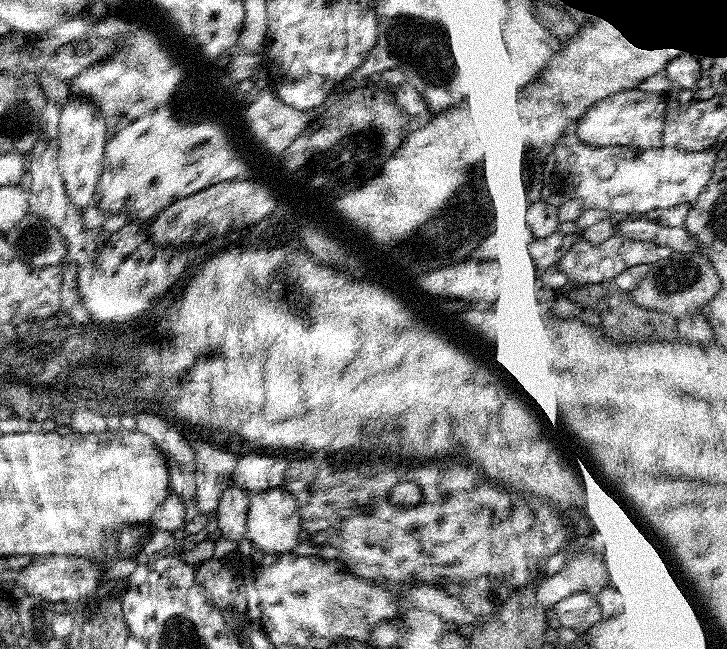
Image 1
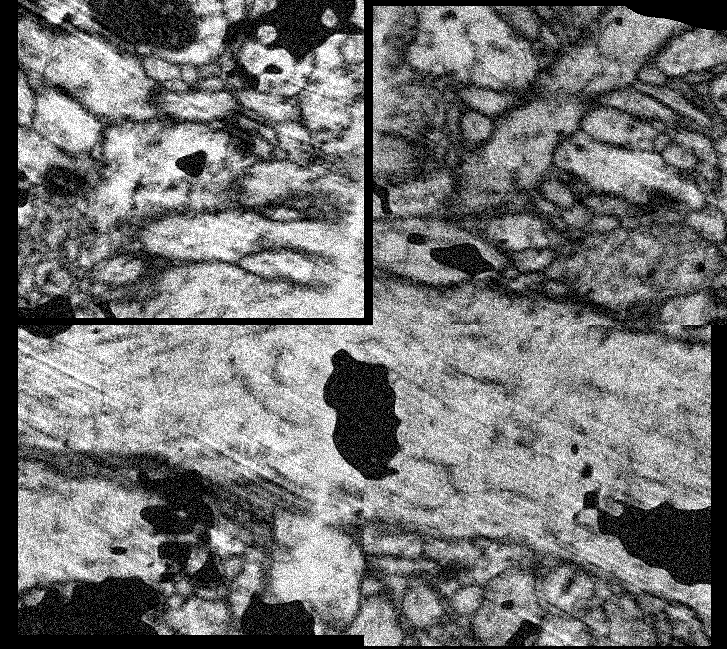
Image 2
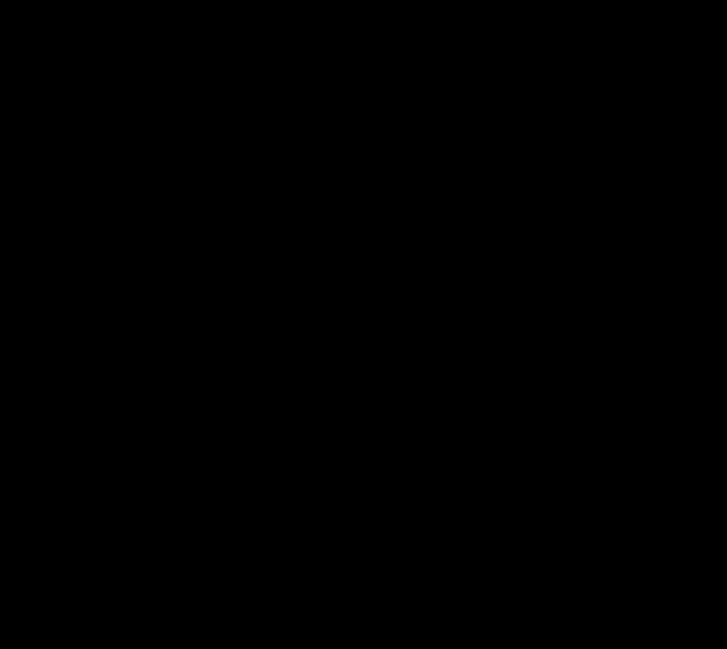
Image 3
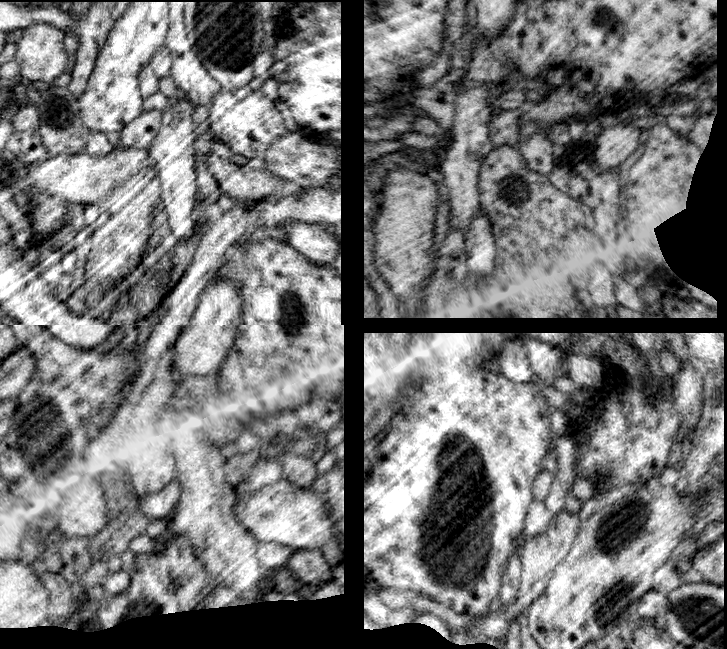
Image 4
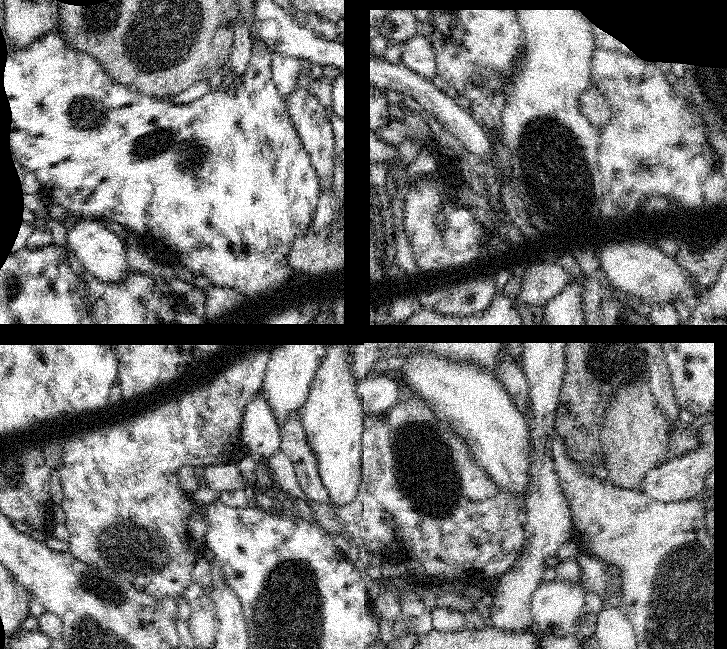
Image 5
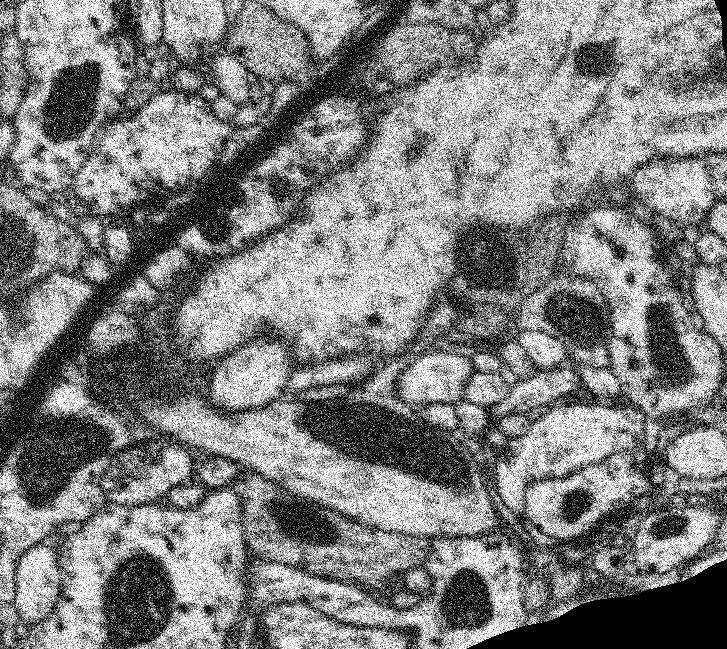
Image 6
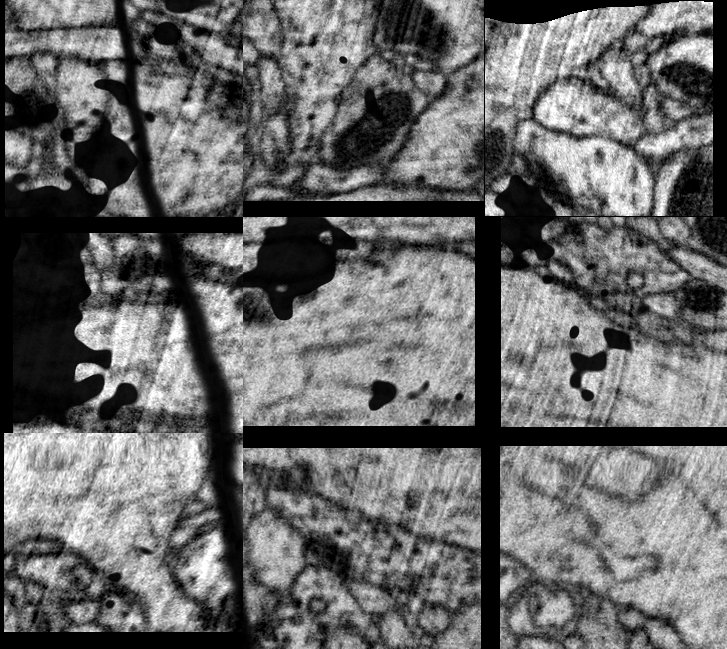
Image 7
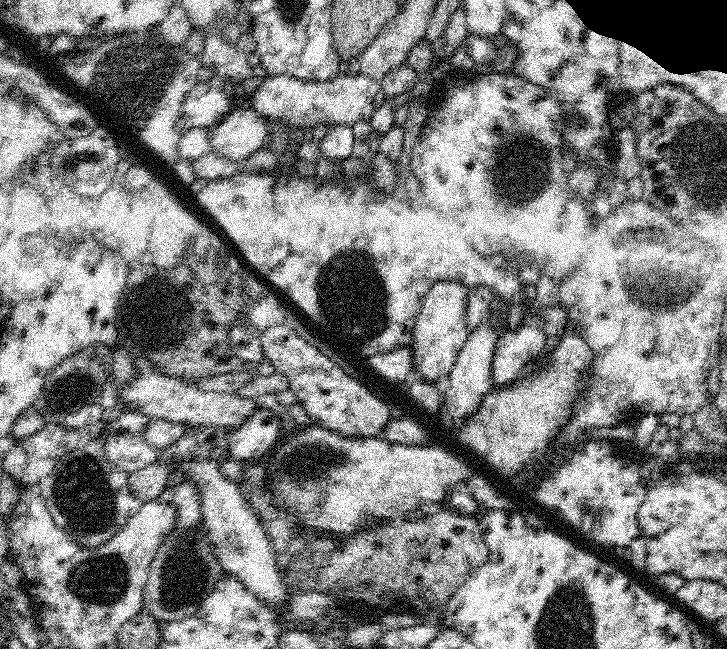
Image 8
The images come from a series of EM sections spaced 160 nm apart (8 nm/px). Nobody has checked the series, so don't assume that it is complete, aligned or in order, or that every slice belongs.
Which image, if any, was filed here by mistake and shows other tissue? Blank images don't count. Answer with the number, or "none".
none

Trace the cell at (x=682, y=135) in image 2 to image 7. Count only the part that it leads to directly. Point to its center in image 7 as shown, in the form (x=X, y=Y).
(x=616, y=66)

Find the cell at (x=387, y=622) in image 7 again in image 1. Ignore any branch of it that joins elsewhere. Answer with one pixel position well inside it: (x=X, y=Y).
(x=420, y=648)

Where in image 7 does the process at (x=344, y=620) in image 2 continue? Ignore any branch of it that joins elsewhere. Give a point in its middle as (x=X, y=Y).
(x=277, y=549)

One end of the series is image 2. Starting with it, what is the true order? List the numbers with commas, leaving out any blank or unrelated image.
2, 7, 1, 6, 8, 5, 4

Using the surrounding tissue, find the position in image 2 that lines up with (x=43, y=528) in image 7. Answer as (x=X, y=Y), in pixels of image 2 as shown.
(x=56, y=575)

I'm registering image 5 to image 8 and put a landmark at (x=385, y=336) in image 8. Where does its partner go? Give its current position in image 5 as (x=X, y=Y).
(x=367, y=436)

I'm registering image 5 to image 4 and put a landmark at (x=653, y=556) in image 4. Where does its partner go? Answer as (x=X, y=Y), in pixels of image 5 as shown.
(x=61, y=605)

